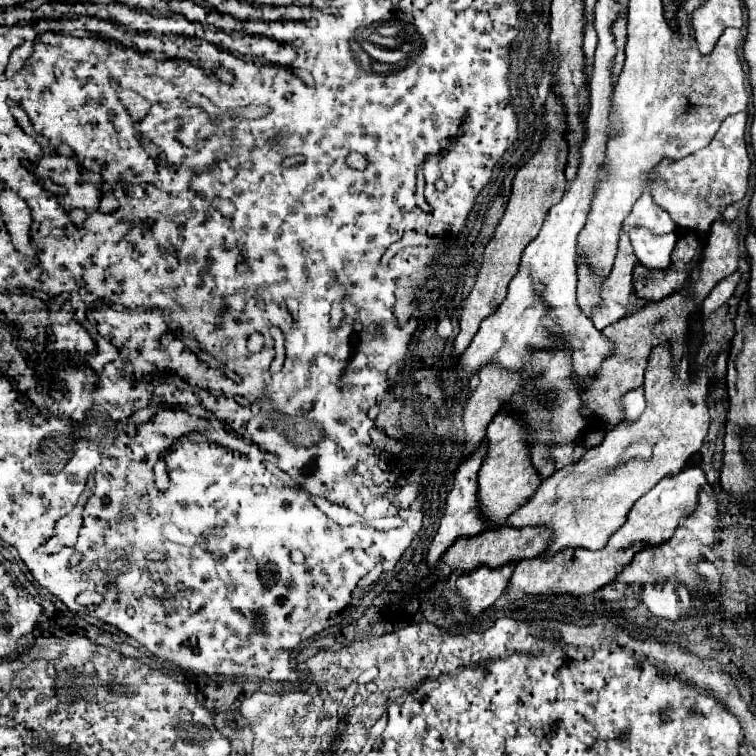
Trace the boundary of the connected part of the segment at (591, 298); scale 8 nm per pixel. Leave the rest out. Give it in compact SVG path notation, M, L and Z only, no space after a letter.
M584 263L578 265L578 305L590 317L594 305L600 301L600 287L604 279L598 279Z

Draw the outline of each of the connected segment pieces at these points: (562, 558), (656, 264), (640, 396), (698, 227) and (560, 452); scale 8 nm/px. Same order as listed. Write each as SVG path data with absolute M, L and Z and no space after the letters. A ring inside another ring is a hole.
M686 467L676 475L668 475L668 479L662 479L652 491L648 491L644 497L640 497L634 503L626 523L608 539L606 547L598 551L568 549L552 555L552 559L544 559L544 557L524 559L516 565L516 571L510 579L506 593L524 591L528 595L540 595L540 593L586 595L602 589L604 585L616 579L622 567L626 567L632 561L634 553L638 553L646 541L652 541L654 545L670 539L670 535L684 521L684 517L696 509L698 491L702 489L704 483L706 483L706 475L700 467Z
M636 227L629 232L634 253L640 263L652 269L666 269L670 267L670 253L678 241L674 232L668 235L653 235L648 229Z
M638 387L630 393L626 393L622 397L622 405L624 405L624 411L626 411L626 421L634 421L636 417L640 417L640 413L644 411L646 407L646 401L644 401L644 389Z
M736 113L724 119L720 131L712 139L712 143L684 159L678 161L662 161L660 165L654 167L656 179L652 179L652 197L658 207L670 213L672 221L690 231L706 233L710 225L720 219L724 207L730 203L736 203L744 197L748 189L748 175L750 175L750 159L746 153L746 141L744 141L744 131L746 131L746 119L748 113ZM708 187L710 193L706 199L700 199L700 189Z
M564 443L564 445L558 445L558 447L552 447L556 469L566 467L568 463L576 463L576 459L580 459L584 453L586 453L586 449L580 447L578 443Z

